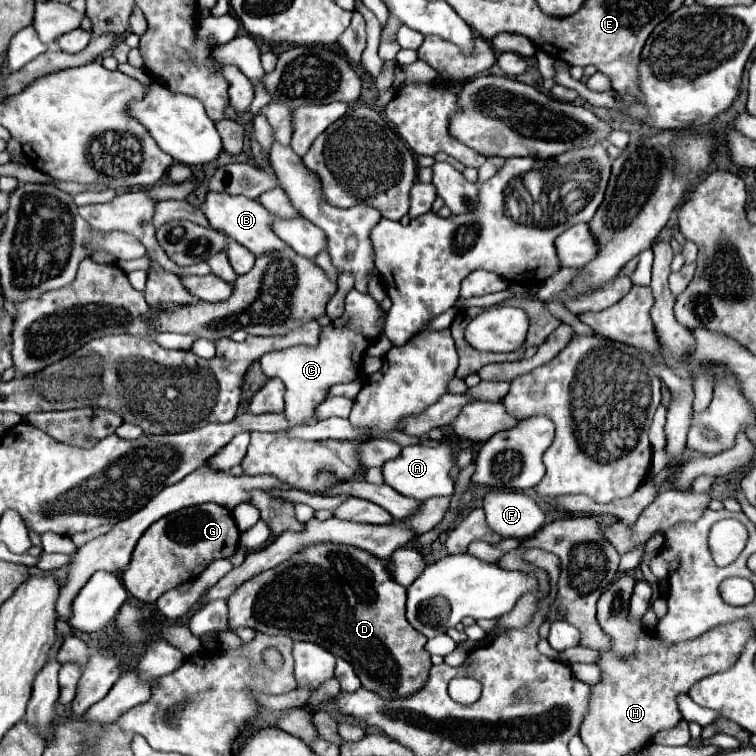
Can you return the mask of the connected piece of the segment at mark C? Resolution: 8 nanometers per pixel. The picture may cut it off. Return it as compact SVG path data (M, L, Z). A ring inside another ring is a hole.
M350 290L346 296L346 312L338 320L330 322L322 334L320 344L314 348L294 346L282 352L272 352L260 358L262 372L268 378L280 378L286 384L286 418L292 426L306 426L314 414L314 406L324 400L328 386L338 382L350 382L360 372L360 356L366 348L380 336L376 326L382 312L378 310L374 298L370 294L360 294L358 290Z

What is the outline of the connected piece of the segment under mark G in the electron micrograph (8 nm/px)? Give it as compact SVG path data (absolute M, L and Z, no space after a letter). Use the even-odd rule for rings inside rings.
M200 504L188 506L154 522L132 554L128 568L122 572L122 582L126 590L146 604L154 604L164 592L176 588L182 582L194 580L212 560L230 558L238 548L240 530L236 528L234 518L230 518L230 510L220 504ZM154 542L154 544L148 544Z

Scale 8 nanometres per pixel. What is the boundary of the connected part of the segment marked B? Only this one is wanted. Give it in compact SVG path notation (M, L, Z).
M208 192L204 202L202 202L202 210L204 210L204 214L206 214L206 218L208 218L208 222L214 230L220 230L222 234L230 236L232 240L236 240L238 244L248 248L254 256L272 254L276 250L286 248L286 242L282 242L272 230L274 216L268 214L268 210L258 200L250 200L250 198L244 198L244 196Z

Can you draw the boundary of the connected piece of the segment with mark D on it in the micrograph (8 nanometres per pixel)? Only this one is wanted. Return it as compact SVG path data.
M308 546L308 550L300 550L300 554L294 554L288 562L282 562L238 586L228 598L228 608L228 620L234 628L248 626L264 634L272 630L272 636L282 634L292 640L306 640L324 646L354 666L364 688L378 692L384 698L404 698L414 694L424 686L432 666L430 654L424 648L428 638L414 630L406 620L406 588L384 570L382 558L372 558L372 554L356 550L354 546Z

